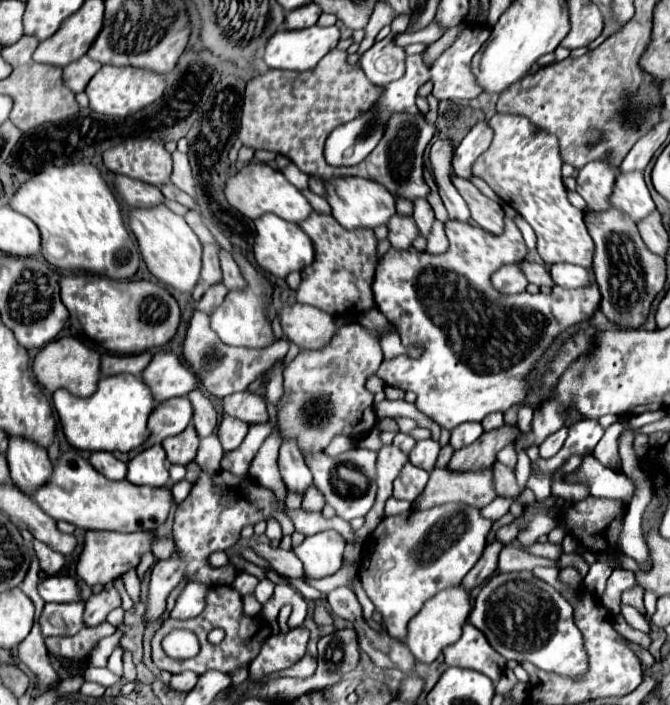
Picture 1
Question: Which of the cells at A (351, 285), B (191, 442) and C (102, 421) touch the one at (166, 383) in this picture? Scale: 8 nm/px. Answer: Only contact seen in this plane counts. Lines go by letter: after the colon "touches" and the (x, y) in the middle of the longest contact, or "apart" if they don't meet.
A: apart
B: apart
C: touches (149, 389)

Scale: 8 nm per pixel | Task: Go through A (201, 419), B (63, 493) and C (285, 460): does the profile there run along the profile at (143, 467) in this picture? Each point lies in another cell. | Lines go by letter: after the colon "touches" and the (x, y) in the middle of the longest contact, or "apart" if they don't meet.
A: apart
B: touches (144, 485)
C: apart

